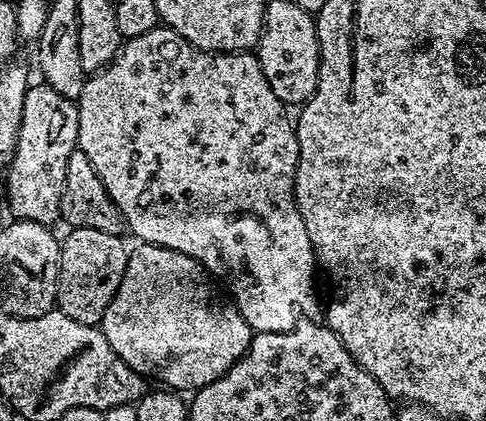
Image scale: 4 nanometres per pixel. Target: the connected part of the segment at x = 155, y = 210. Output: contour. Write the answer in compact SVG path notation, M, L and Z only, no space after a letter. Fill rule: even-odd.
M157 26L146 34L138 34L138 38L125 39L118 55L85 79L78 101L79 151L90 158L90 166L94 166L98 178L102 178L102 186L106 186L106 194L110 194L114 206L118 206L127 231L132 231L137 241L178 250L194 258L205 272L215 279L217 276L228 287L231 303L236 305L242 318L246 318L253 333L288 332L305 318L315 317L312 315L316 312L318 253L312 248L310 234L306 234L306 222L302 222L302 214L296 205L298 138L293 117L284 112L287 112L286 105L275 96L274 90L270 90L270 82L266 82L266 74L262 74L262 66L251 51L201 52L167 26Z

